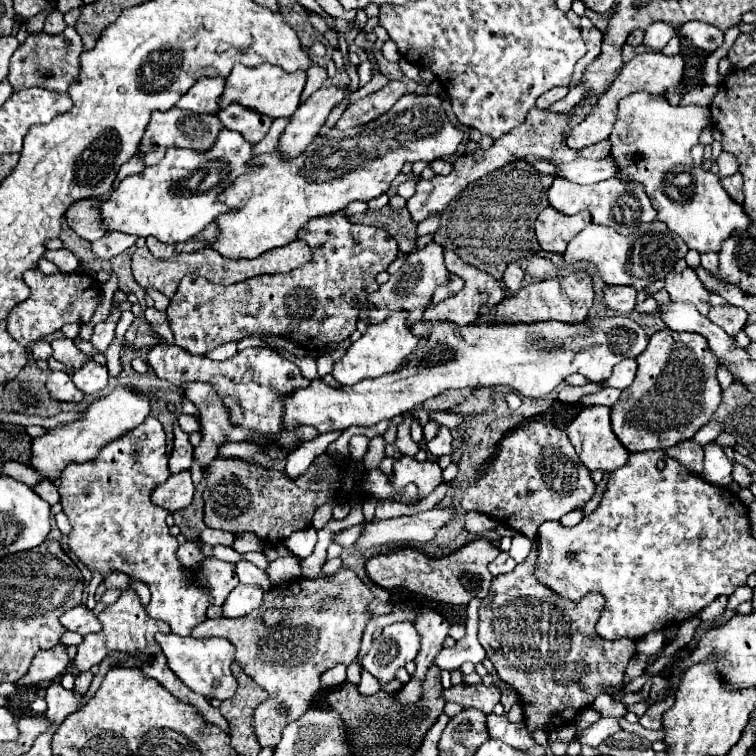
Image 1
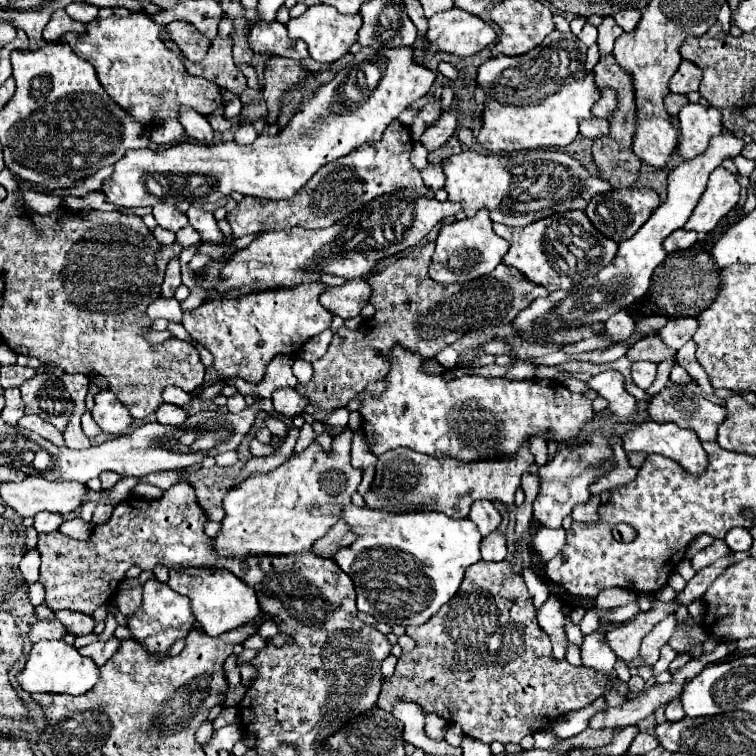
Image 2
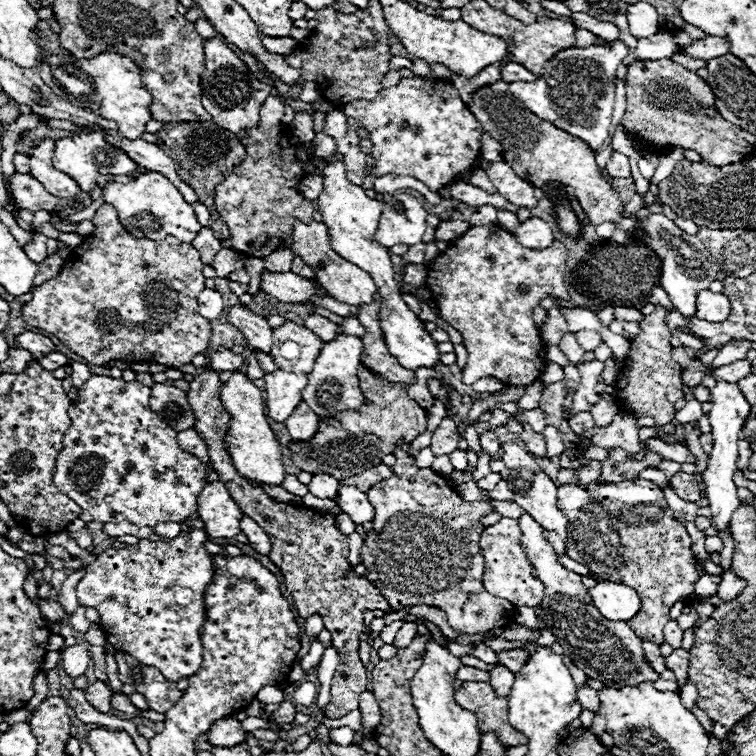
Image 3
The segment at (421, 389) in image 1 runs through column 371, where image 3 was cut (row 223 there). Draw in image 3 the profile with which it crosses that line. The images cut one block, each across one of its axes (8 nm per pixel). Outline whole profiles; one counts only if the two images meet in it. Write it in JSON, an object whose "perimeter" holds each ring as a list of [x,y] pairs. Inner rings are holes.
{"perimeter":[[[410,194],[392,196],[384,204],[384,216],[376,230],[376,240],[390,248],[394,244],[418,244],[426,232],[426,216],[422,202]]]}

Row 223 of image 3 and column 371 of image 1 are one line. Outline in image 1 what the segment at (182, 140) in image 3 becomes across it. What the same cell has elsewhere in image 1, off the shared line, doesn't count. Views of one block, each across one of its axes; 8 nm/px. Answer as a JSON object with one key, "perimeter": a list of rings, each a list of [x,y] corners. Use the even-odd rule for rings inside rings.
{"perimeter":[[[384,206],[380,210],[366,210],[362,214],[354,214],[350,216],[350,222],[354,224],[372,224],[372,226],[382,226],[386,228],[392,238],[398,242],[398,248],[408,254],[414,250],[416,246],[416,228],[418,224],[412,220],[408,208],[392,208],[392,206]]]}

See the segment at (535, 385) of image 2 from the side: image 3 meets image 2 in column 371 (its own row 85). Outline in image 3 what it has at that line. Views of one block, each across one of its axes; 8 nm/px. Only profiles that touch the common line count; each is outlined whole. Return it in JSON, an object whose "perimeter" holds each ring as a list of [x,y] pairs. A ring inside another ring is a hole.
{"perimeter":[[[418,76],[402,78],[396,86],[384,88],[374,102],[368,102],[368,100],[348,102],[342,108],[342,114],[358,120],[368,130],[368,138],[374,144],[372,154],[370,154],[376,160],[374,170],[372,170],[374,176],[382,176],[382,174],[412,176],[424,182],[432,192],[438,192],[448,182],[458,182],[466,172],[476,170],[476,164],[480,160],[482,126],[470,114],[466,104],[460,100],[456,88],[440,80],[418,78]]]}

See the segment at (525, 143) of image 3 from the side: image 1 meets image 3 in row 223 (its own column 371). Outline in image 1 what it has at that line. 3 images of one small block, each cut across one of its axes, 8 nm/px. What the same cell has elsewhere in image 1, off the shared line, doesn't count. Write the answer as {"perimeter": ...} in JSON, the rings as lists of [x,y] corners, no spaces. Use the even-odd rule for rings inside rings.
{"perimeter":[[[342,566],[332,576],[316,580],[298,578],[286,586],[274,586],[264,594],[262,606],[248,616],[204,620],[204,624],[198,624],[198,628],[192,630],[194,638],[228,638],[236,646],[236,662],[270,694],[270,700],[264,700],[254,712],[254,732],[260,746],[274,748],[280,742],[286,724],[298,720],[310,708],[312,696],[320,688],[320,676],[326,670],[340,662],[348,666],[358,656],[364,628],[372,618],[368,610],[372,600],[372,590],[350,568]],[[328,596],[336,598],[336,604],[330,610],[318,612],[314,608],[316,602]],[[268,608],[286,608],[292,610],[292,616],[274,628],[266,628],[262,622],[262,610]]]}

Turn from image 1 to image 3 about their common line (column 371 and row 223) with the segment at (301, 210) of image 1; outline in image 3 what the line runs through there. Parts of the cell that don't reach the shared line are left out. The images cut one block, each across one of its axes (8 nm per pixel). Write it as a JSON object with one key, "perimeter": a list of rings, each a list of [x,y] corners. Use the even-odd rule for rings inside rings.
{"perimeter":[[[142,172],[140,178],[128,184],[108,182],[102,194],[104,194],[104,202],[112,204],[118,210],[118,216],[124,228],[136,238],[164,240],[164,236],[172,234],[180,240],[192,242],[198,230],[202,228],[192,204],[188,204],[178,192],[178,188],[160,172]]]}

